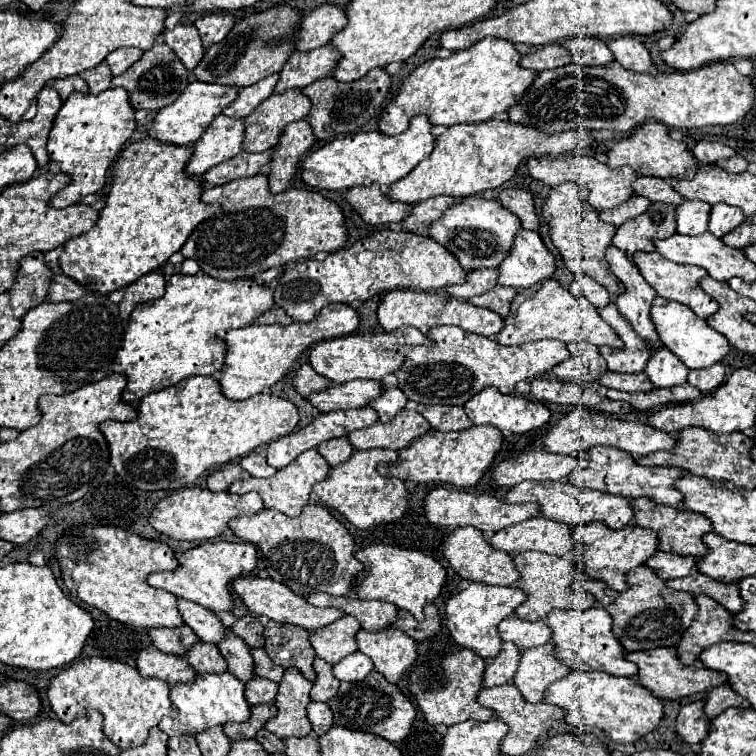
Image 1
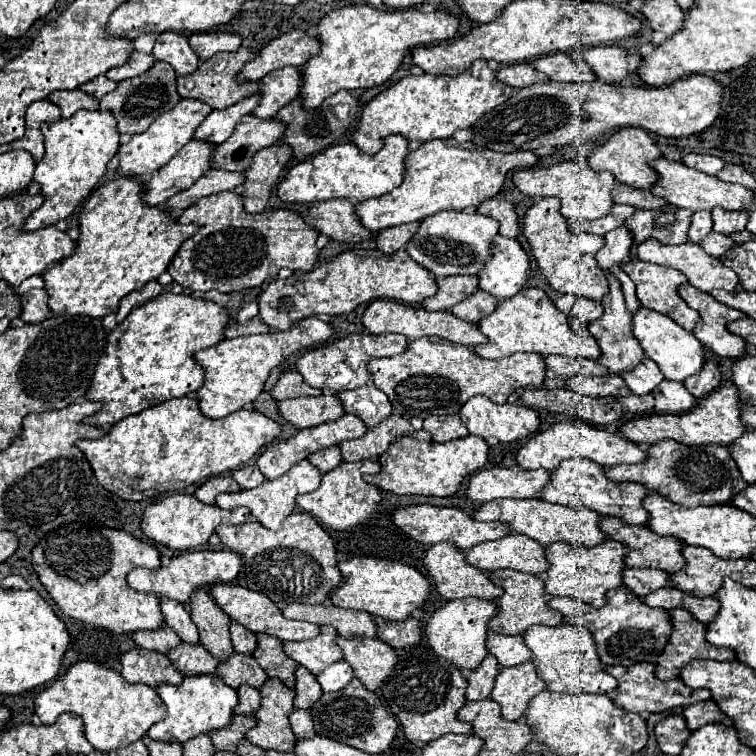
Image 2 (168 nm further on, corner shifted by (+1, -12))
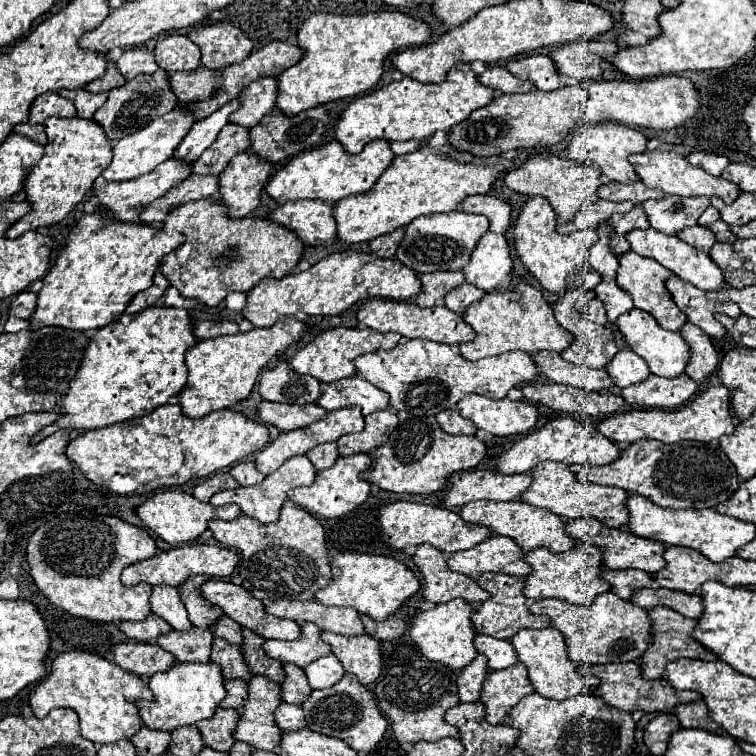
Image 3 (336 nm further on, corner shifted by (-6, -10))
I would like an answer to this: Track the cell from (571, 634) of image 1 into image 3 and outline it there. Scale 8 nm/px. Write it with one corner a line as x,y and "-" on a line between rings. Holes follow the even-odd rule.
553,626
541,628
541,630
529,630
529,628
519,630
511,638
511,644
517,650
519,662
523,662
529,668
529,680
535,686
535,692
539,692
545,698
565,700
599,686
597,678
581,676
581,672
577,670
577,664
573,664
573,660
567,656
565,638
561,638
561,632
553,630

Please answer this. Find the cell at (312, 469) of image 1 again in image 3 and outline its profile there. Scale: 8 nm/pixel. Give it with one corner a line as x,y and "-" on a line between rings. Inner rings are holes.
293,456
293,458
289,458
279,470
275,470
273,474
269,474
261,484
257,484
257,486
247,486
247,488
239,486
239,488
235,488
235,490
217,492
209,502
211,502
213,506
223,506
223,504
235,502
237,506
241,506
243,514
247,514
247,516
251,516
251,518
255,518
255,520
259,520
261,524
273,524
273,522
277,522
279,510
281,510
281,506
283,506
285,500
287,500
287,492
293,490
293,488
297,488
297,486
309,486
309,484
313,484
315,474
317,474
317,470
315,470
315,466
311,464
311,460
309,460
307,456

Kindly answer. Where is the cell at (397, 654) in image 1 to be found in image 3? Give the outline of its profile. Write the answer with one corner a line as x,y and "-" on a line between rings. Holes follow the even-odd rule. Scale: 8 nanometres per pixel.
323,632
321,636
327,644
331,644
333,654
345,666
349,674
355,674
361,684
371,684
381,676
383,658
379,642
369,636
341,636
333,632

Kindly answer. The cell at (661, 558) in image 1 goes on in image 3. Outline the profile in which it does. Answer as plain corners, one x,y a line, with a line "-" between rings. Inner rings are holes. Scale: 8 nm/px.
605,570
601,576
611,584
611,592
623,600
631,600
637,588
649,588
653,584
653,574
643,570

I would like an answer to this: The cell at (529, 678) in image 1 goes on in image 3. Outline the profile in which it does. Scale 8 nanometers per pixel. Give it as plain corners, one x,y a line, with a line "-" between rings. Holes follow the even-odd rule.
513,664
503,670
493,670
487,676
481,692
481,702
487,710
487,722
503,724
513,710
513,704
533,692
535,690
529,682
529,674
525,674
525,666

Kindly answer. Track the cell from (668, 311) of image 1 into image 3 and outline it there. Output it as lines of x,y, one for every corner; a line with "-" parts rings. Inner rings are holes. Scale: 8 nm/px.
635,308
631,312
621,314
617,318
617,326
623,332
627,346
649,364
651,374
663,376
663,378
677,378
679,374
685,372
685,366
689,364
689,358
691,358
691,350
679,332
671,332
671,330
665,330
663,326
657,326
651,314

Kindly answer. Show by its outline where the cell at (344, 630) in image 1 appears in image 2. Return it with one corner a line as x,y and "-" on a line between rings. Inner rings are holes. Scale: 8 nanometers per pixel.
320,626
320,634
312,640
304,642
282,642
282,648
288,658
296,664
304,666
312,674
322,672
322,668
338,662
342,658
342,650
334,644
336,632
330,626

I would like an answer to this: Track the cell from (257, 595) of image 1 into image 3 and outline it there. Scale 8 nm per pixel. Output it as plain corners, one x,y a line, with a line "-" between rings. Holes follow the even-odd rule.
207,580
201,586
201,594
205,598
209,598
209,602
213,602
215,606
223,608
223,612
227,616
231,616
235,622
239,622
245,628
251,628
253,632
257,632
263,638
275,638
275,640
293,640
301,636
301,626
297,622
289,622
285,618
277,618
265,612
265,606
261,600
255,600
253,594
249,594
243,586
237,586
233,582
225,582
225,580

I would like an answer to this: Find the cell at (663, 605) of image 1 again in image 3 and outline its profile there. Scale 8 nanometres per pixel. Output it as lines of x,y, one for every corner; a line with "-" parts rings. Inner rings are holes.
613,592
599,594
591,606
577,606
561,600
535,600
531,604
531,612
551,618
551,624
567,638
569,658
579,664
639,662
645,650
653,644
651,618
647,610
617,598

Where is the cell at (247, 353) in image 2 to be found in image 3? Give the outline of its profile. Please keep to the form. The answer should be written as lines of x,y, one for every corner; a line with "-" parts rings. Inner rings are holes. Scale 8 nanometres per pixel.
283,316
271,328
253,328
251,332
239,332
235,336
219,336
201,340
187,350
185,362
189,368
187,386
179,394
179,404
189,418
203,418
215,410
229,408
247,398
263,370
263,366
277,354
299,342
307,324
295,316

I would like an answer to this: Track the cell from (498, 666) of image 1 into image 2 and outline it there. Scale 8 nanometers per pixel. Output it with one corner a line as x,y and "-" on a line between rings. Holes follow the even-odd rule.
486,656
478,668
472,670
468,676
468,688
466,688
466,700
486,700
494,688
494,680
498,676
498,662
494,656

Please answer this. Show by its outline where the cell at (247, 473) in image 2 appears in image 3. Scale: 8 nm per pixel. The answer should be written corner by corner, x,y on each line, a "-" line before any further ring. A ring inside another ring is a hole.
241,462
237,466
231,468
233,478
241,484
241,486
253,486
259,484
265,476
255,468
255,462

